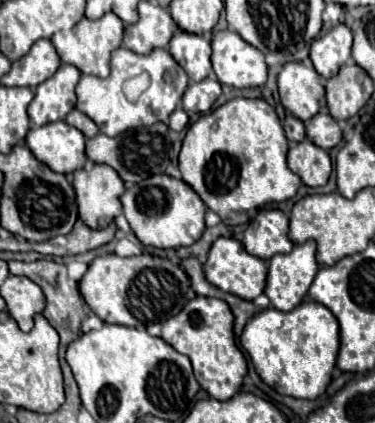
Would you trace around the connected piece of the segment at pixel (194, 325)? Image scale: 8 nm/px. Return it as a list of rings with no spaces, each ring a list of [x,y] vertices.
[[[196,296],[182,308],[180,314],[164,322],[162,340],[166,340],[174,350],[190,358],[198,384],[212,398],[230,400],[230,396],[234,396],[240,390],[248,366],[242,350],[236,346],[234,314],[224,300]]]

